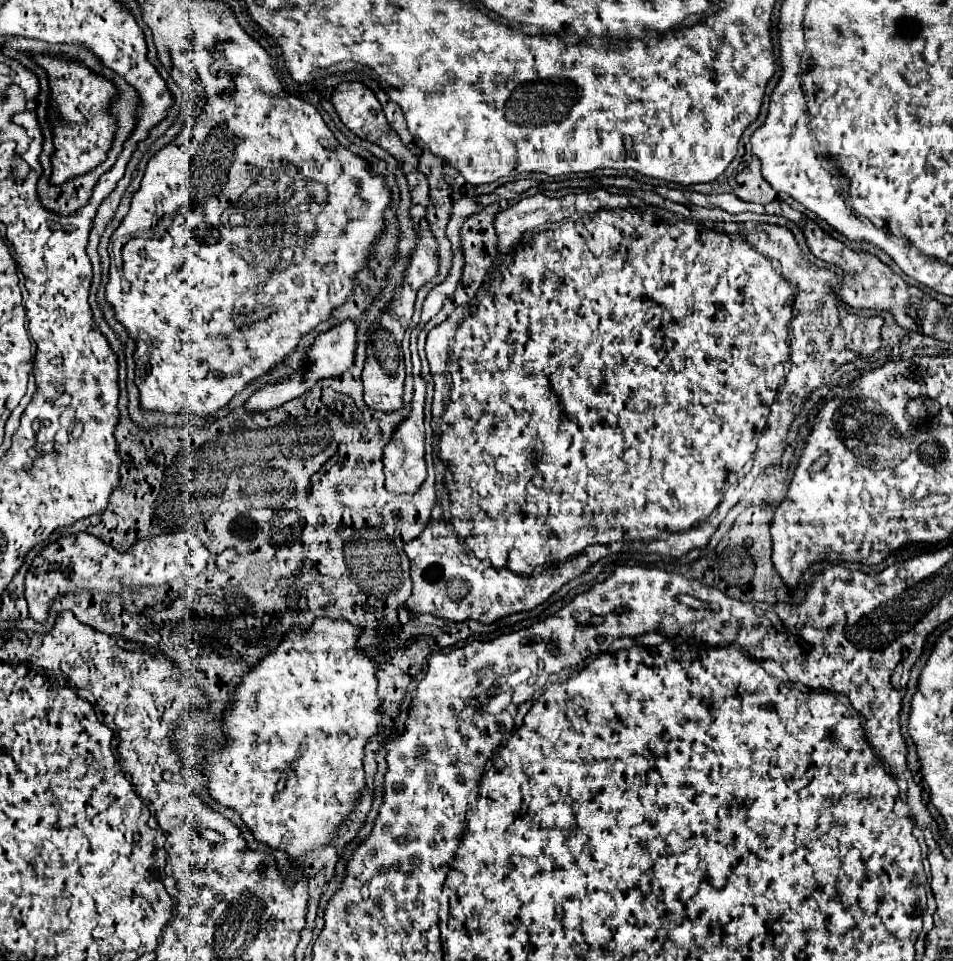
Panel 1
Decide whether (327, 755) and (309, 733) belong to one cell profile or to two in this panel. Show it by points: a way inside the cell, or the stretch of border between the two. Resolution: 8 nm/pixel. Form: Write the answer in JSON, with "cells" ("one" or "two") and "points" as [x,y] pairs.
{"cells":"one","points":[[329,755]]}

